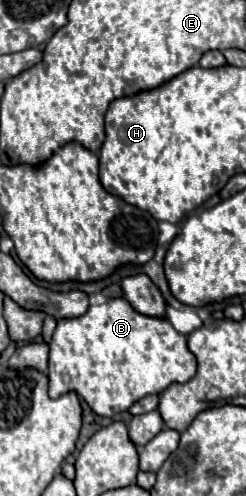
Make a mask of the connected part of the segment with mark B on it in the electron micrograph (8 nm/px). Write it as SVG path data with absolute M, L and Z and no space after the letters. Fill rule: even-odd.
M124 298L108 300L100 306L90 306L86 314L78 318L58 320L56 332L50 342L48 356L48 394L58 398L66 392L76 392L98 416L112 418L118 412L128 410L140 398L164 392L174 382L188 382L196 374L196 358L186 346L186 336L178 334L168 320L150 318L138 314Z

